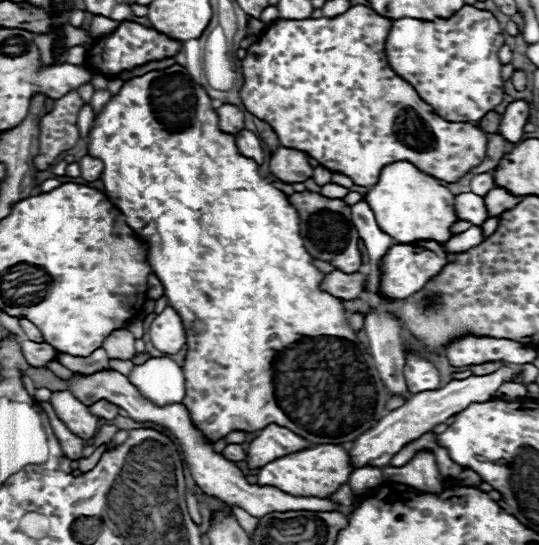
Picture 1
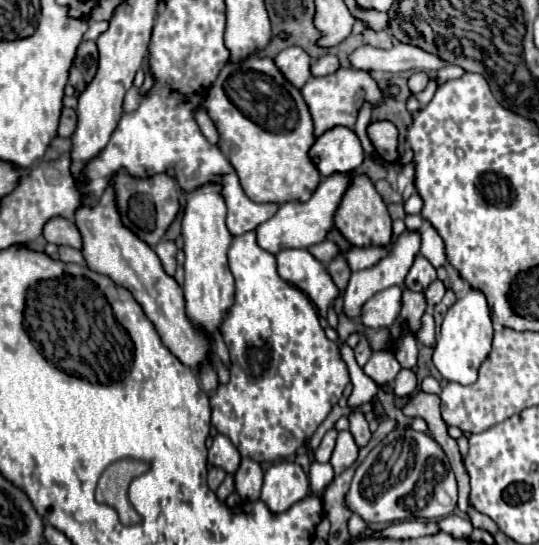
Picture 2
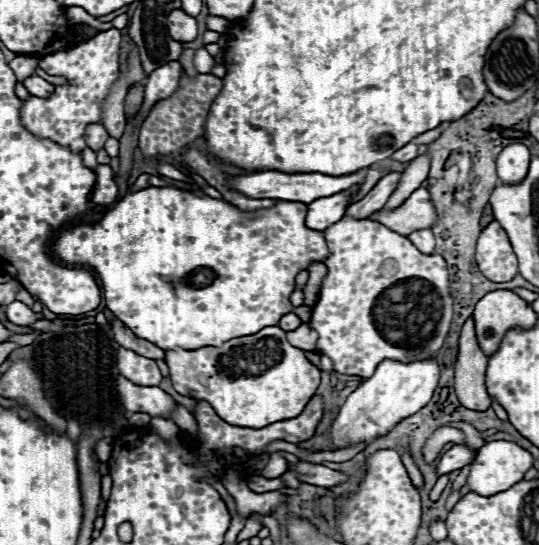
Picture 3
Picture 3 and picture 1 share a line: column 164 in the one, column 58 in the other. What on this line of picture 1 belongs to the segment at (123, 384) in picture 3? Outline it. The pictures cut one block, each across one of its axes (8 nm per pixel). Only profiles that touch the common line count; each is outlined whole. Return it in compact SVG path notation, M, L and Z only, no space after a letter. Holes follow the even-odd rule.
M52 392L52 406L56 416L66 424L66 428L82 440L92 440L98 430L98 418L90 414L88 406L76 400L70 392Z

